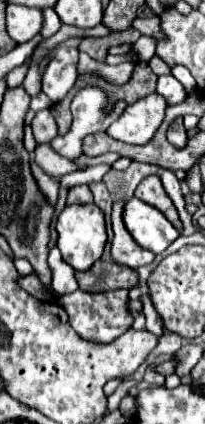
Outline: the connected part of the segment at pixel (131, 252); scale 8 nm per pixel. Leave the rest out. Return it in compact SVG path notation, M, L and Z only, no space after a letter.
M120 202L120 204L114 204L114 208L112 208L112 230L114 230L112 258L114 258L114 262L128 266L128 268L138 268L138 266L150 264L154 260L154 254L150 250L144 250L130 238L130 234L122 222L122 206L124 204Z

